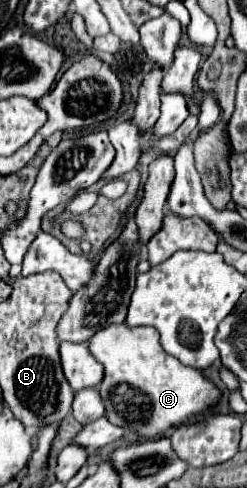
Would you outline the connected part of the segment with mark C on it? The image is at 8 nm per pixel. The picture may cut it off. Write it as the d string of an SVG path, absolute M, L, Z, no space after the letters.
M109 324L89 340L89 352L105 368L99 392L107 420L141 436L161 434L191 414L203 414L221 394L199 370L163 354L157 330L151 326Z

